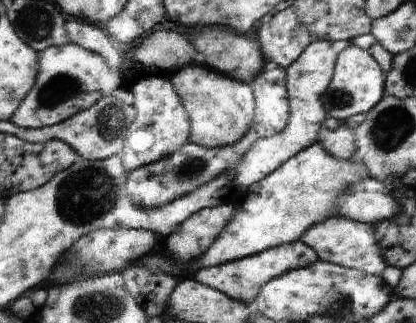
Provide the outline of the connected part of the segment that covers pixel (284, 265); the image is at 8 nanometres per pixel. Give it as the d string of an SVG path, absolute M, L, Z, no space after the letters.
M297 241L266 250L262 254L232 261L222 266L200 269L193 278L206 287L214 288L223 292L224 295L231 296L233 300L253 303L261 289L269 281L279 278L289 271L315 265L318 260L317 253L311 247L301 241Z

